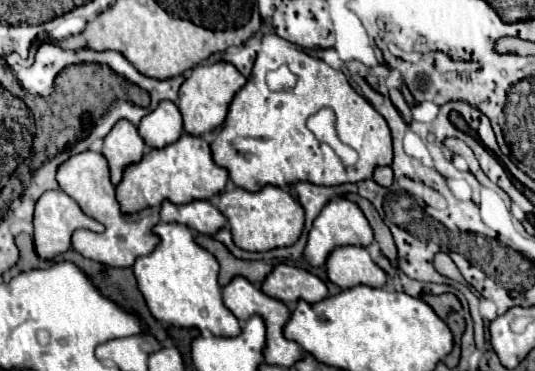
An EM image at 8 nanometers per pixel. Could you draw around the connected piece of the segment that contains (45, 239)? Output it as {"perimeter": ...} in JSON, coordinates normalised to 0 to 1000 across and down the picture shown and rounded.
{"perimeter":[[[107,509],[107,515],[84,515],[73,531],[73,542],[65,553],[62,612],[65,612],[62,655],[65,655],[73,698],[80,698],[80,704],[92,704],[92,698],[121,682],[133,666],[133,633],[136,633],[136,623],[144,623],[144,617],[170,617],[170,623],[189,628],[196,617],[185,596],[163,585],[151,569],[151,558],[121,515],[114,515],[114,509]]]}

